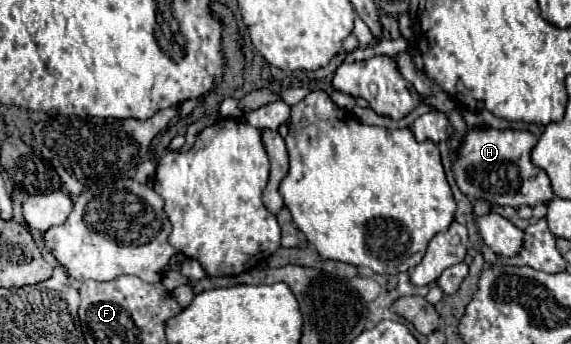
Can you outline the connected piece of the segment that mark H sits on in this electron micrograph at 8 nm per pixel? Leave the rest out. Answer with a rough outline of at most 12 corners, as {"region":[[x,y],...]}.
{"region":[[470,130],[452,162],[460,192],[512,208],[546,204],[538,138]]}

